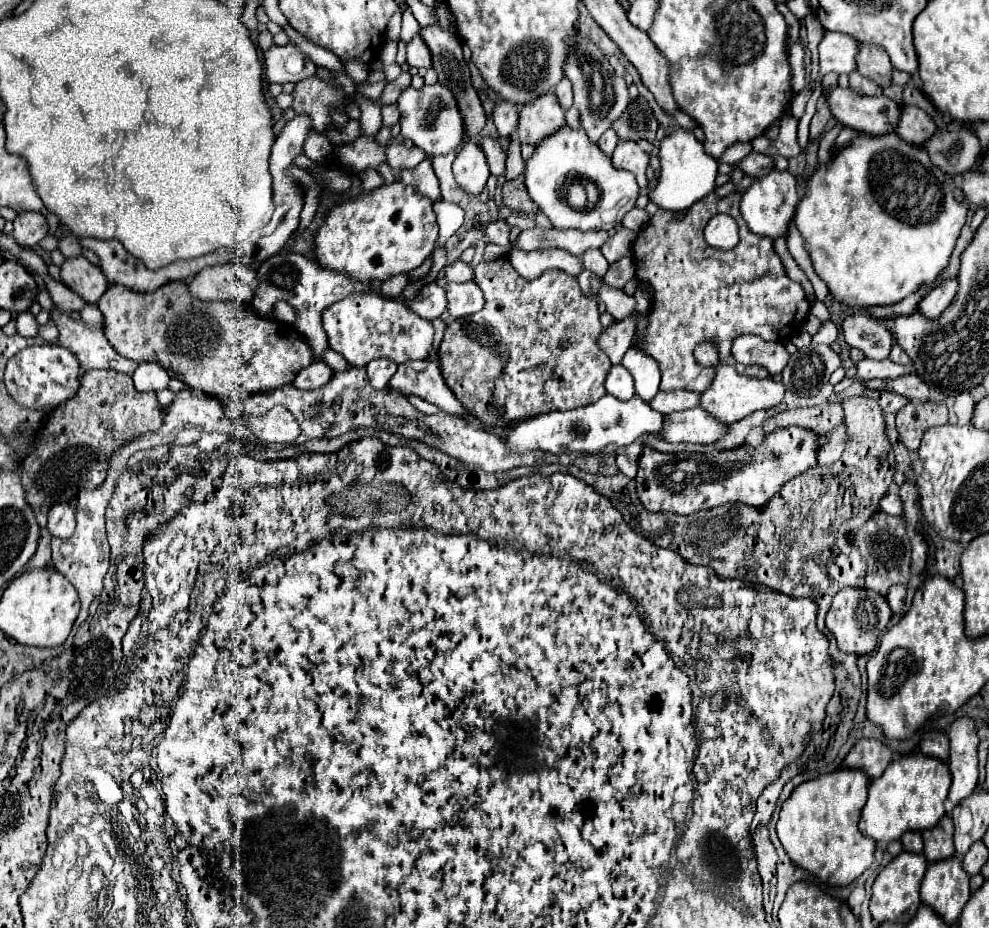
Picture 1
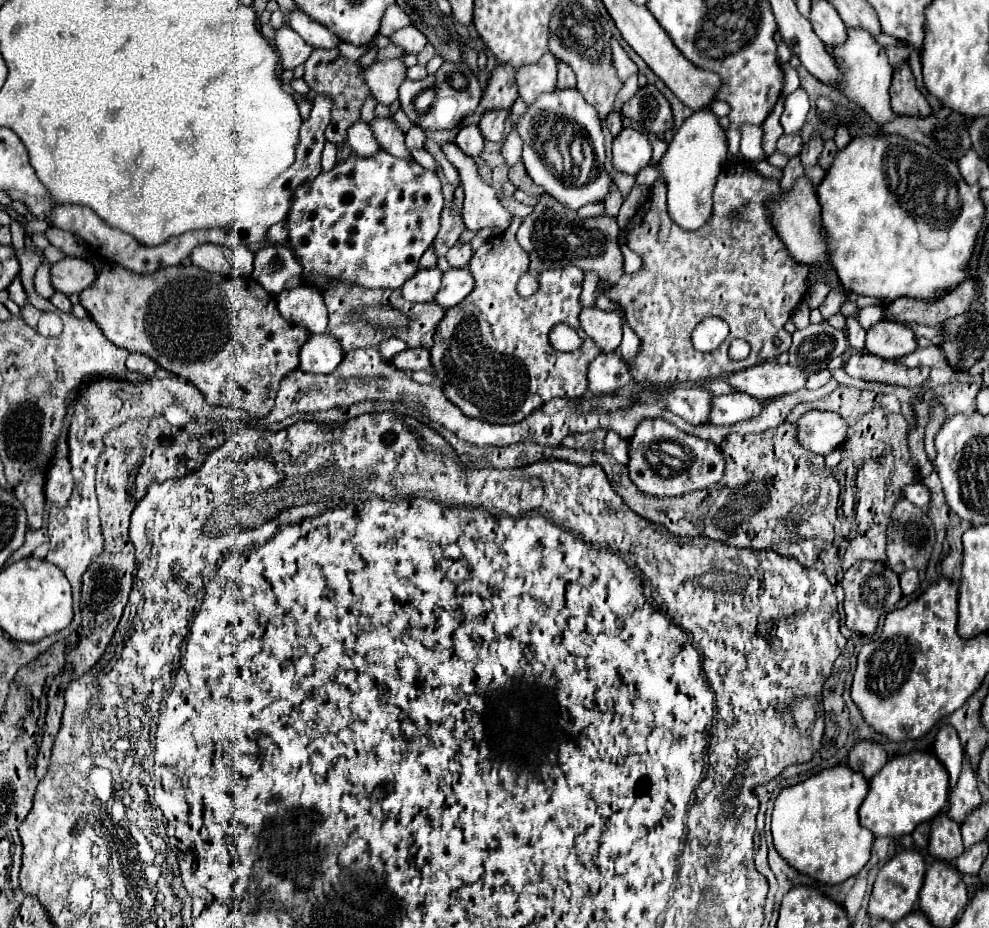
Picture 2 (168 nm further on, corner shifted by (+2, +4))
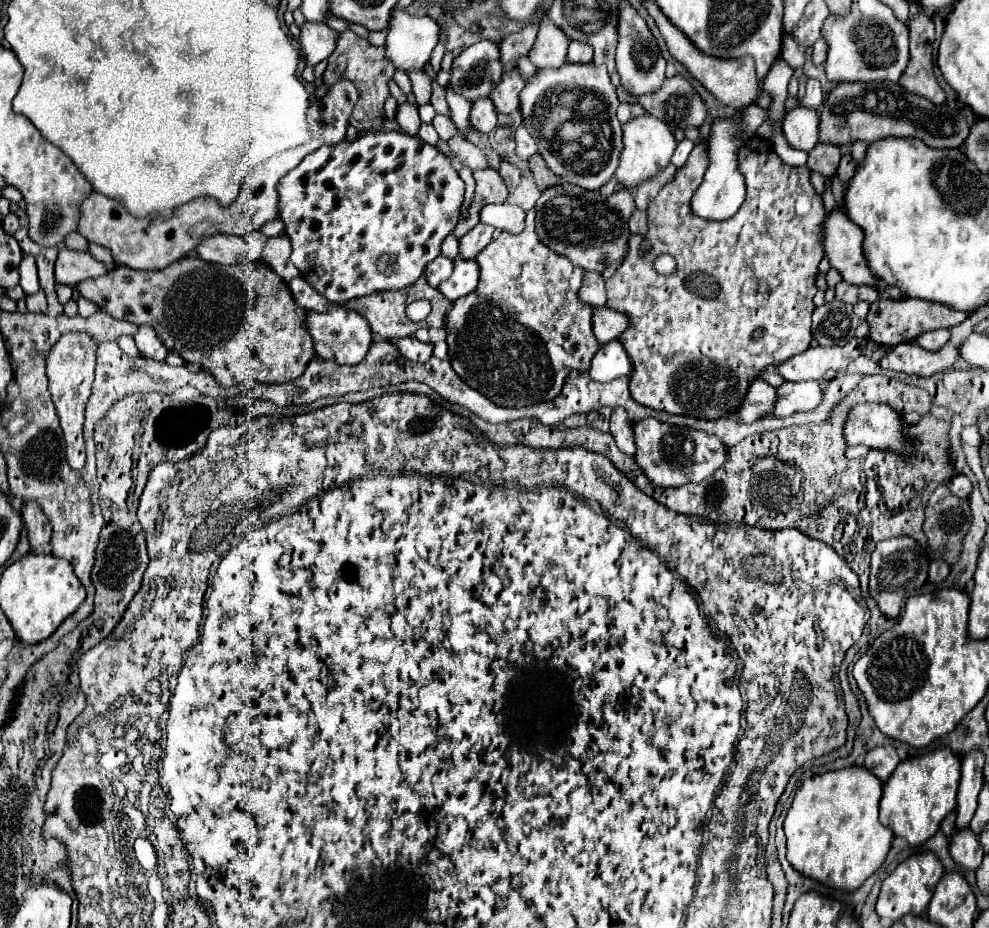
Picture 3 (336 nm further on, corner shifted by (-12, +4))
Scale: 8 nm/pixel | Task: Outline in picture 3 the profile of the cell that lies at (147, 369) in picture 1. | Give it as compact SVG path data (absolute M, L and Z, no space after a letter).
M148 324L138 326L134 340L136 340L138 352L142 356L148 356L148 358L154 358L154 360L164 360L166 354L168 354L168 348L162 344L162 340L154 332L154 328L150 328Z

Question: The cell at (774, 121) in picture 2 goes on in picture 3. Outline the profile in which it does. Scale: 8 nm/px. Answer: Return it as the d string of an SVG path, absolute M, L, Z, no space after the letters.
M798 104L792 110L804 110L804 114L788 114L782 122L782 132L790 146L796 150L810 152L818 144L818 128L820 128L820 112L814 108L806 108Z

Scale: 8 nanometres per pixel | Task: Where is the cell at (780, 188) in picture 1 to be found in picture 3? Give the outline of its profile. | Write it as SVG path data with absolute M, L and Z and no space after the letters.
M834 210L824 222L824 250L830 264L840 270L842 278L850 284L876 286L878 276L868 268L862 252L864 232L844 212Z

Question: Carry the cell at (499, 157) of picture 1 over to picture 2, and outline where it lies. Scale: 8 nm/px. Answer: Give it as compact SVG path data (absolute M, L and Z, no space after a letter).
M486 112L478 124L482 130L482 136L490 142L502 142L506 116L508 116L508 112Z

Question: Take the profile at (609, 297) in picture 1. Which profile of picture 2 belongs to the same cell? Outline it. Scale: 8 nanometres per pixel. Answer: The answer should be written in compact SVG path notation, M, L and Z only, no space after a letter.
M542 194L532 214L526 216L516 232L518 244L528 252L530 264L518 282L518 294L528 298L538 290L538 278L542 270L564 268L574 264L578 268L598 272L600 280L614 286L620 276L624 276L624 256L618 246L618 224L610 216L600 216L600 220L580 220L576 212L568 212L556 204L548 194Z

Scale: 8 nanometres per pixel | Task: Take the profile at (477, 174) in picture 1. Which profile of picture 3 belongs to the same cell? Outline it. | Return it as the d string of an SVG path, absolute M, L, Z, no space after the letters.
M490 98L474 100L472 102L472 112L470 112L470 122L472 122L472 126L478 132L488 134L496 126L496 108L494 108L494 102Z

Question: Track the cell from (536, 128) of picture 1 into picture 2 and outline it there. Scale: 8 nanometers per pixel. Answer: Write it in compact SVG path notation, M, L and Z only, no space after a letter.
M548 52L540 64L532 64L524 70L516 70L518 96L526 106L532 106L544 92L556 90L556 58Z

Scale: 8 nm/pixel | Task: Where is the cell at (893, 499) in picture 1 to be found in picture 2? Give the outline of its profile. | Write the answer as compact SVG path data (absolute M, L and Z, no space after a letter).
M916 482L916 484L910 484L910 486L902 488L902 498L908 500L908 502L912 502L914 506L922 508L922 506L928 506L930 492L920 482Z

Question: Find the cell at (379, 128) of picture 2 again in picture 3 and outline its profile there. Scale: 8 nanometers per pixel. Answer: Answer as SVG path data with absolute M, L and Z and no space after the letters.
M404 102L398 106L396 120L404 132L412 132L412 134L418 134L418 128L422 124L420 116L418 116L418 106L410 104L410 102Z

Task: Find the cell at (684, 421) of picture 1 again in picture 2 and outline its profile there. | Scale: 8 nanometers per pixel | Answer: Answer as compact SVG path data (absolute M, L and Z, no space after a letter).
M726 394L712 400L708 424L712 426L732 426L742 420L750 420L752 416L760 414L764 402L752 400L750 396L740 394Z

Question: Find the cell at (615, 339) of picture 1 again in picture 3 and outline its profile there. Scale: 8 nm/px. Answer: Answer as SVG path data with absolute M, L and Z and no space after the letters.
M594 308L592 330L602 344L606 340L618 338L618 334L622 334L626 328L628 328L628 320L620 312L610 310L610 308Z

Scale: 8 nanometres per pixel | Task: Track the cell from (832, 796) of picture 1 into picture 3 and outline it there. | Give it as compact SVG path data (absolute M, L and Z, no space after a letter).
M850 766L806 780L796 792L784 820L788 862L802 876L826 886L846 892L858 890L882 866L894 838L892 830L878 820L880 798L882 782L862 766Z

